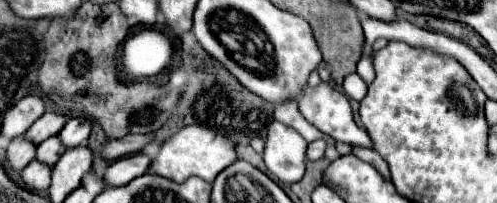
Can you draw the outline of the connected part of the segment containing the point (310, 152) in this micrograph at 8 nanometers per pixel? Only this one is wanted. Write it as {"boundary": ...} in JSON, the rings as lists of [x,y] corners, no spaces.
{"boundary":[[[315,140],[313,143],[307,145],[307,159],[311,159],[311,161],[321,159],[323,157],[323,151],[325,151],[325,141]]]}

